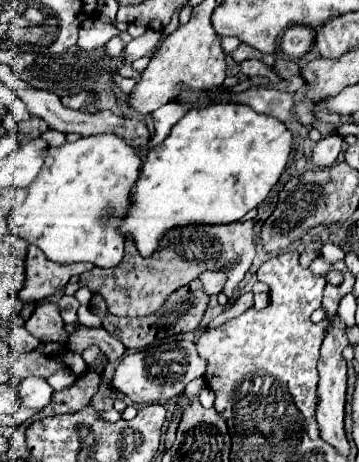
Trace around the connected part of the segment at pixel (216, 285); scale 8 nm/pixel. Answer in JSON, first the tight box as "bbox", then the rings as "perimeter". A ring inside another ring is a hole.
{"bbox":[200,272,226,296],"perimeter":[[[204,272],[204,276],[200,276],[200,280],[204,284],[204,292],[208,296],[216,296],[218,292],[222,292],[226,272]]]}

